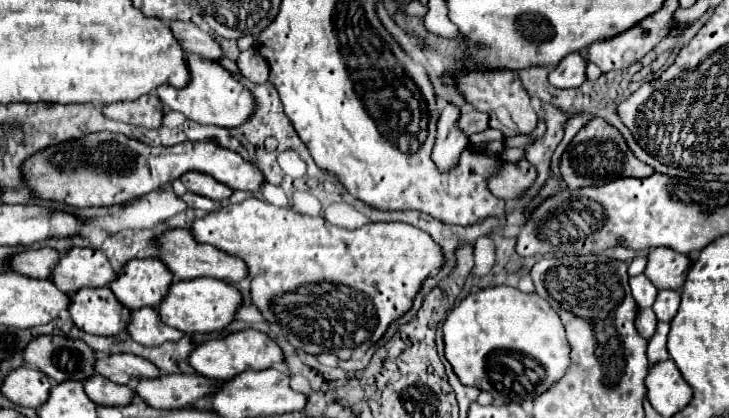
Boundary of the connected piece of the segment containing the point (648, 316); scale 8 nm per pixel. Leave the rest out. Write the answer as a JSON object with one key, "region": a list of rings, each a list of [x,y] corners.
{"region":[[[651,308],[639,310],[637,320],[635,320],[635,326],[637,326],[639,334],[641,334],[645,340],[651,340],[653,332],[655,332],[655,324],[657,324],[657,318],[655,318],[655,314],[653,314]]]}

